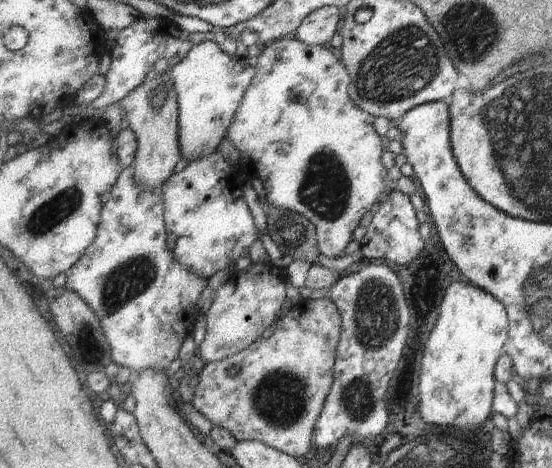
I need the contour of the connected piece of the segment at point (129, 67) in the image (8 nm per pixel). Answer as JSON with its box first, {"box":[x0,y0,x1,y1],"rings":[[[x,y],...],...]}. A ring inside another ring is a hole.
{"box":[91,19,237,112],"rings":[[[141,19],[129,28],[120,32],[113,50],[109,50],[111,64],[104,74],[106,78],[105,90],[102,97],[91,103],[91,112],[98,108],[105,108],[109,104],[115,104],[131,94],[137,87],[146,81],[147,72],[153,70],[153,64],[163,57],[169,62],[169,67],[179,64],[192,51],[194,46],[205,41],[213,41],[231,56],[237,54],[237,41],[227,38],[218,28],[207,33],[188,33],[182,31],[173,21],[168,19]]]}

